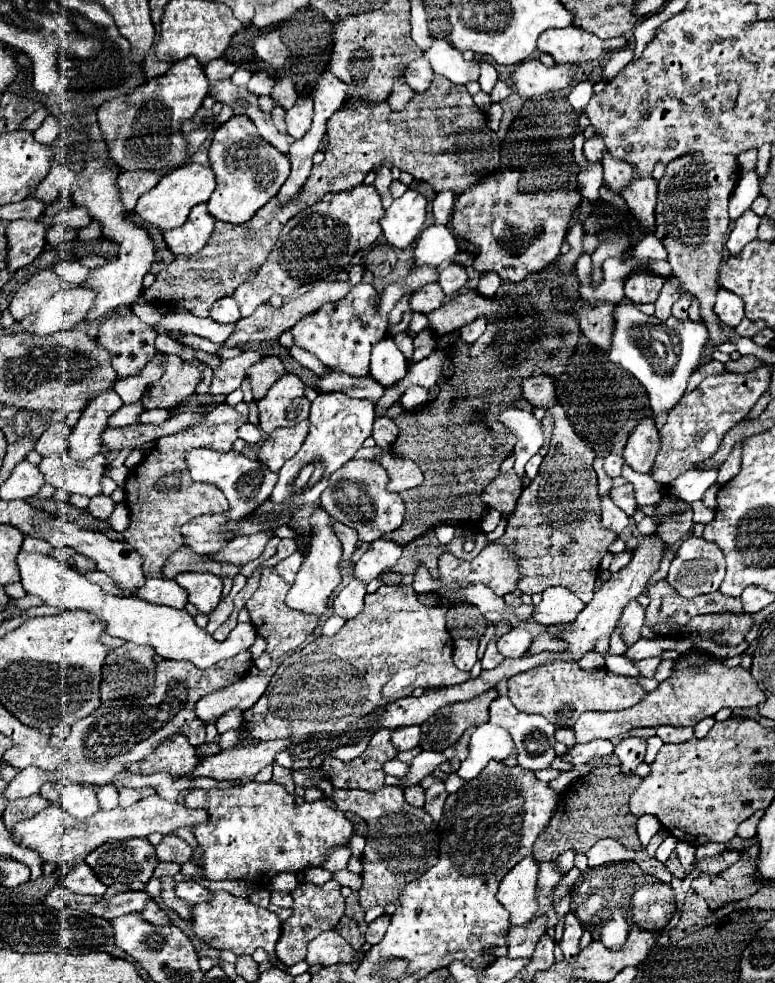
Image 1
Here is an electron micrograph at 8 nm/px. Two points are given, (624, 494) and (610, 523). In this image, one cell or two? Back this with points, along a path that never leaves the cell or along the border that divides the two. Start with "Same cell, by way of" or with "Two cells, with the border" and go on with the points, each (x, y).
Two cells, with the border (610, 495), (613, 499), (613, 502), (617, 506), (619, 506), (621, 510), (624, 510), (631, 517)

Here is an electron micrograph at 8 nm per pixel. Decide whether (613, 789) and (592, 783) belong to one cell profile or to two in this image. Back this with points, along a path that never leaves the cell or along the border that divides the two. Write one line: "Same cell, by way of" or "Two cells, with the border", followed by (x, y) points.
Same cell, by way of (603, 783)

